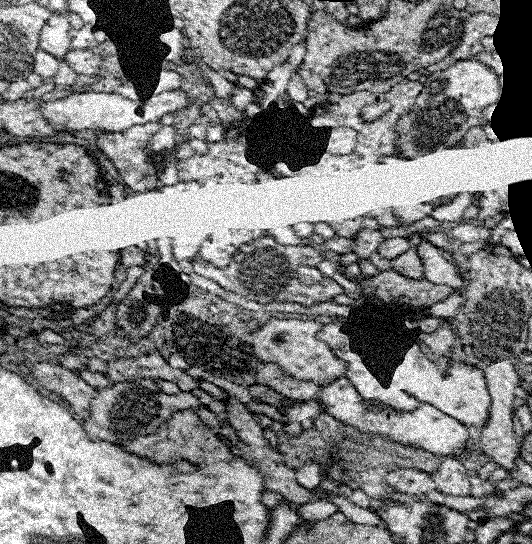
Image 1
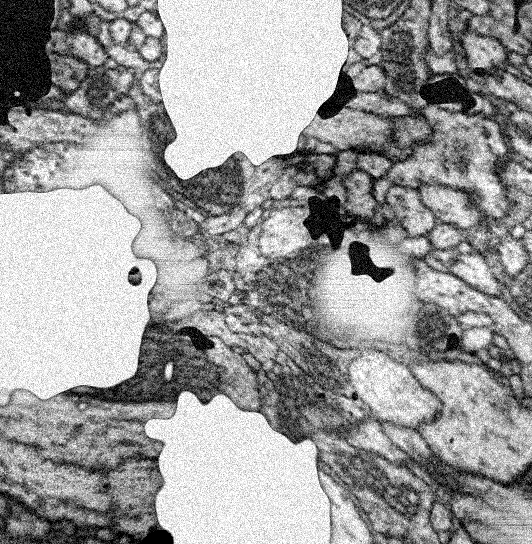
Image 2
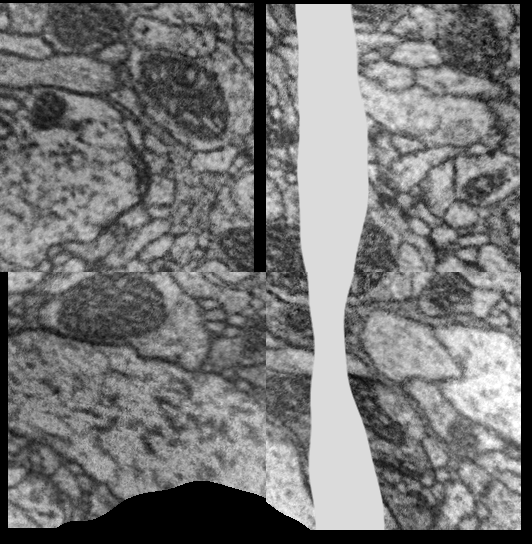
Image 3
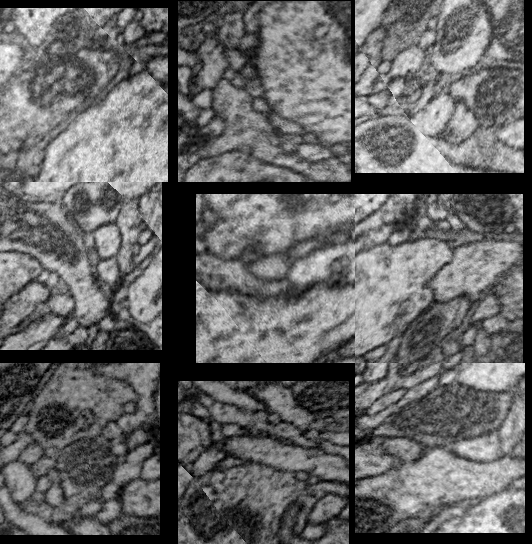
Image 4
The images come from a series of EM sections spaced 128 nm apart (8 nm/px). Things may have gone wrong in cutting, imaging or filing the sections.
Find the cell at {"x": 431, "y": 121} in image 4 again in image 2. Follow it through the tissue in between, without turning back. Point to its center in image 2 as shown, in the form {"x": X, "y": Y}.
{"x": 510, "y": 89}

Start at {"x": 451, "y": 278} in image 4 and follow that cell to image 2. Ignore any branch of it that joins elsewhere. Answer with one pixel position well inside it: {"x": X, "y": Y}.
{"x": 389, "y": 391}

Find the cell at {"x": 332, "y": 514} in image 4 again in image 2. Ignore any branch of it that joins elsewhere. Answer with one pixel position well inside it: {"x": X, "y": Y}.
{"x": 219, "y": 285}

